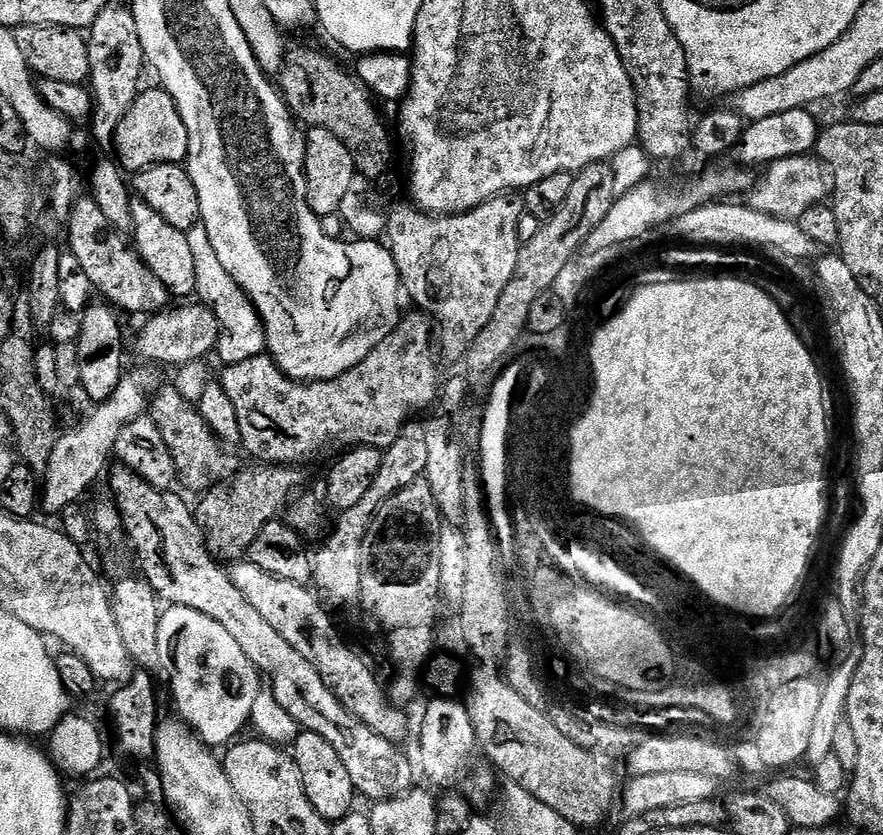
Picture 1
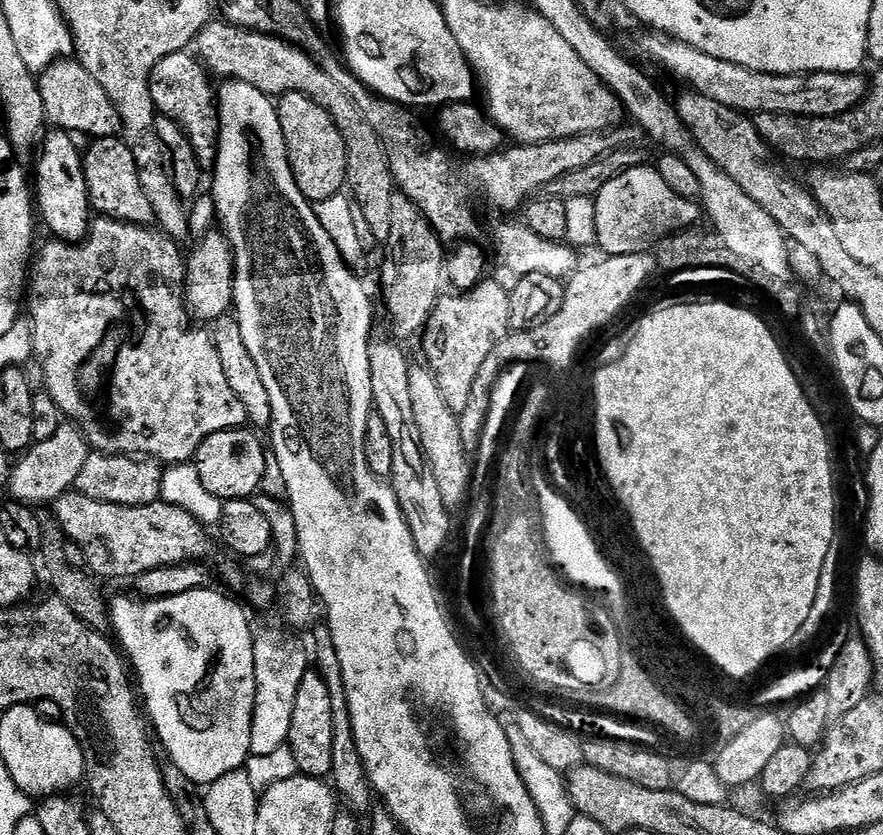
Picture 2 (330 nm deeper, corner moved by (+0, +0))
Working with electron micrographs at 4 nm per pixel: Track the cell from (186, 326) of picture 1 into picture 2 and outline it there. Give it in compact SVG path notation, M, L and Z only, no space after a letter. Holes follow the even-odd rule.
M66 422L54 434L54 438L33 443L32 447L16 462L11 469L6 486L17 503L37 506L42 502L53 503L65 492L71 491L90 454L90 445L81 429L75 423Z

